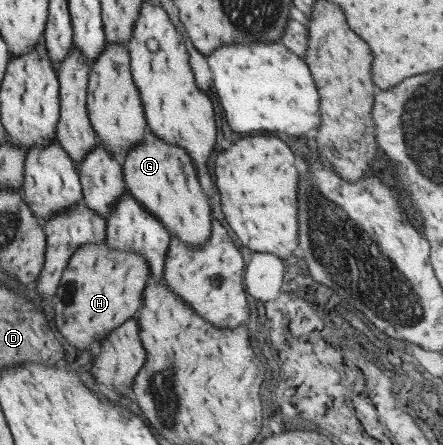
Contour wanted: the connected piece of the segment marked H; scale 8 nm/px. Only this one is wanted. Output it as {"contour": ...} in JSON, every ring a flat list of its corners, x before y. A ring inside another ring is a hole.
{"contour":[[106,239,103,243,85,243,81,245,69,259,63,271,59,286,54,297,54,323,64,336,64,339,76,351,85,350,91,356,91,351,96,352,97,343,132,317,138,307,143,303,144,288,150,282,151,273,146,258,135,251,118,251,107,246]]}

